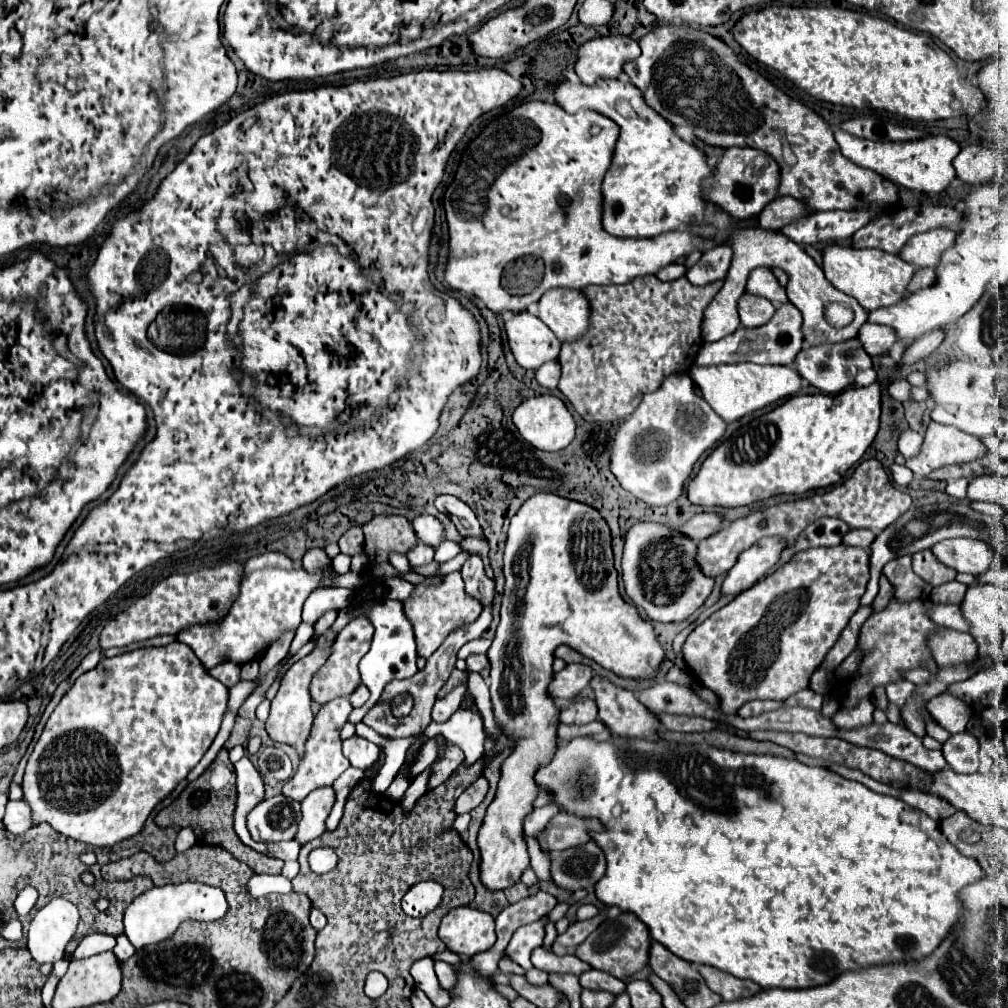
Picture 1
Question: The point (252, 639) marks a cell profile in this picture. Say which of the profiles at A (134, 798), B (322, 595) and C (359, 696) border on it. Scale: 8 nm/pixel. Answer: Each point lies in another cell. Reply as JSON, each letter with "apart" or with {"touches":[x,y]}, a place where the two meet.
{"A":{"touches":[193,653]},"B":{"touches":[305,600]},"C":"apart"}

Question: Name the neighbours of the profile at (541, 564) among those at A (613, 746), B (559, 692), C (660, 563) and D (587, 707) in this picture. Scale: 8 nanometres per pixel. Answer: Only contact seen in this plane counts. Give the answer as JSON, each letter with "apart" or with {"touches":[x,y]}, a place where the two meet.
{"A":{"touches":[541,764]},"B":{"touches":[548,693]},"C":{"touches":[636,606]},"D":{"touches":[558,714]}}

